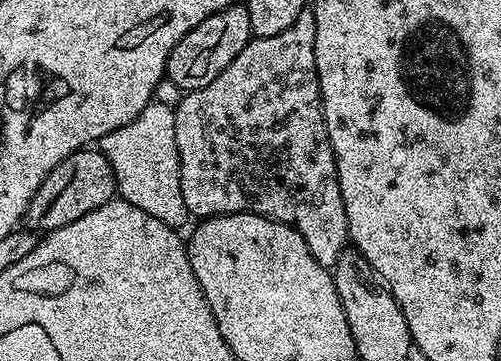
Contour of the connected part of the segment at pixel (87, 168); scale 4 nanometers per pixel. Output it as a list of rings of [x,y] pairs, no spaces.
[[[83,148],[75,151],[65,161],[50,171],[49,177],[38,187],[34,194],[24,222],[28,230],[46,233],[71,224],[85,213],[100,208],[116,196],[115,174],[112,166],[98,148]]]

